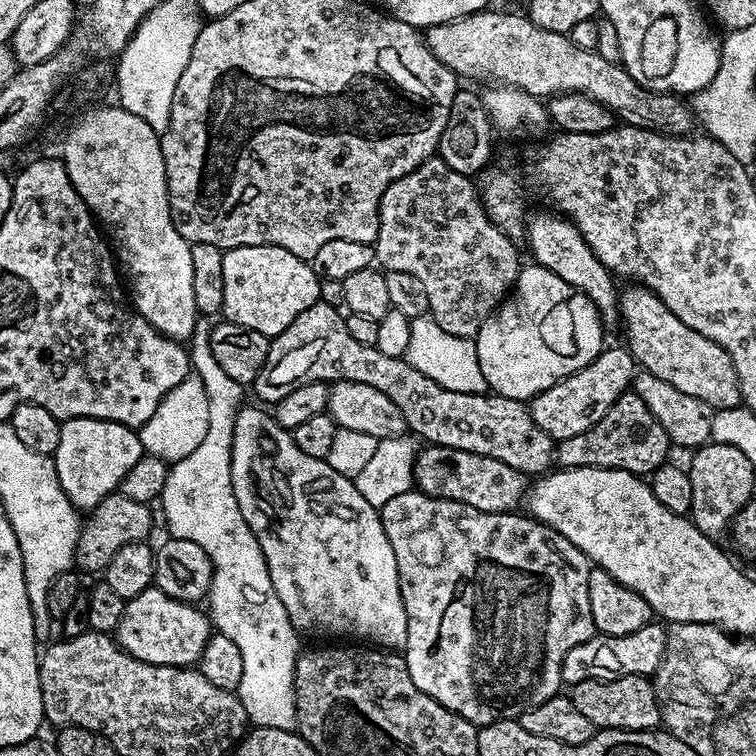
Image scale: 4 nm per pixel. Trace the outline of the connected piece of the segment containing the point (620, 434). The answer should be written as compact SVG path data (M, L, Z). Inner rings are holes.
M635 390L624 392L606 410L606 414L590 430L574 434L574 438L559 441L554 448L554 460L560 468L613 468L637 474L651 474L655 468L662 467L669 459L670 441L662 422L650 414L650 408Z

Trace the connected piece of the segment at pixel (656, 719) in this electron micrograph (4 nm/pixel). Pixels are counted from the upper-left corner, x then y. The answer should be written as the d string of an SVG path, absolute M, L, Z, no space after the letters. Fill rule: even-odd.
M623 676L617 680L587 680L571 685L570 695L574 706L578 706L586 718L590 718L593 729L617 728L618 730L630 730L631 732L647 732L656 730L662 724L662 709L660 699L656 696L653 681L646 676Z

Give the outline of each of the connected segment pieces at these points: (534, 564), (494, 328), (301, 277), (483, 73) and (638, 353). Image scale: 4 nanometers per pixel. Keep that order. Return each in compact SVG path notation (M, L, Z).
M419 490L395 495L378 511L382 526L386 530L386 538L390 538L390 546L394 546L394 558L398 562L398 582L408 619L408 637L402 655L410 670L410 678L414 678L414 686L418 686L422 694L430 694L430 698L434 698L454 714L477 726L493 724L499 720L516 720L526 710L542 706L542 702L557 696L562 688L562 662L566 654L570 654L574 646L597 635L594 614L590 614L588 583L593 565L588 556L582 554L582 550L578 550L578 546L574 546L570 538L562 538L558 530L546 526L540 520L533 520L531 515L520 516L521 514L516 512L483 512L462 502L444 500L440 496L428 496Z
M528 262L521 267L516 285L508 293L503 304L490 313L486 322L476 331L474 337L478 350L478 366L482 366L482 378L486 378L489 389L495 395L529 401L542 390L554 386L564 377L582 370L594 362L605 347L605 325L600 311L570 282L562 282L558 274L550 274L542 265Z
M238 246L227 249L222 258L222 313L225 321L246 326L250 330L258 330L269 338L282 334L302 310L318 303L320 277L314 274L309 261L290 254L290 250L282 250L282 246Z
M492 11L475 12L427 29L423 33L423 38L434 58L438 58L438 62L446 65L457 77L464 79L465 76L468 80L492 80L488 82L496 86L517 88L537 98L562 96L569 92L589 96L590 99L597 100L599 104L610 109L619 119L621 116L624 119L621 121L633 128L662 132L665 136L686 136L693 131L694 113L687 99L671 92L651 92L634 78L630 78L623 64L602 58L598 50L574 46L571 35L554 30L542 30L542 26L534 26L534 22L528 19L527 15Z
M628 286L618 296L618 316L624 320L624 332L628 335L626 347L643 371L670 382L674 390L690 394L706 402L713 410L736 410L741 407L740 383L734 370L734 362L718 342L710 342L698 330L690 330L682 318L670 314L670 310L649 288Z

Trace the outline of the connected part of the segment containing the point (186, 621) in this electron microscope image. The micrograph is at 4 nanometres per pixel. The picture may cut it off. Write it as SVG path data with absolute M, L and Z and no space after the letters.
M147 588L125 603L122 622L118 622L114 639L124 651L147 664L169 664L175 668L195 665L214 632L211 619L200 610L197 605L183 604L162 594L160 588Z

